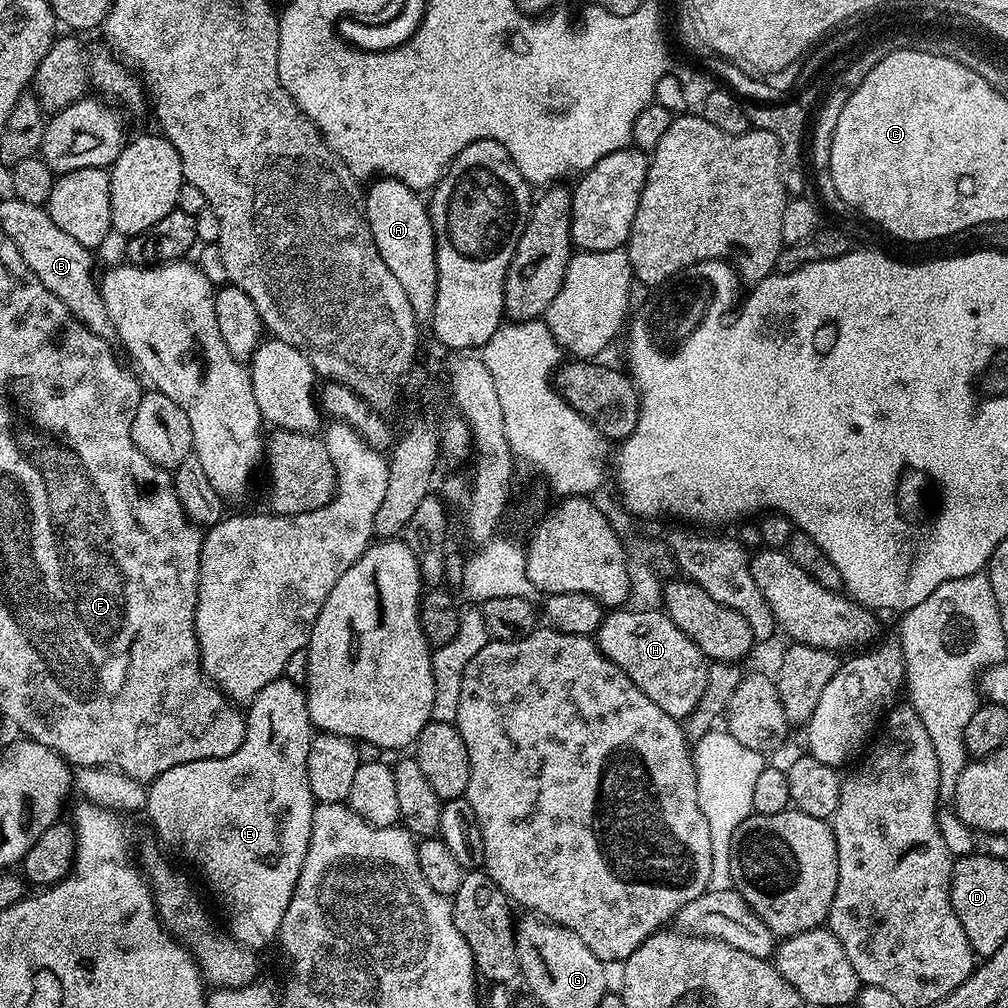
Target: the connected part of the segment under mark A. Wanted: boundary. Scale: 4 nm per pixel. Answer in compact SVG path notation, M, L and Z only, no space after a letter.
M376 178L364 192L364 209L382 262L390 269L390 274L398 278L410 306L420 322L431 321L436 301L436 235L432 230L432 220L428 216L427 203L421 193L415 192L397 180Z

